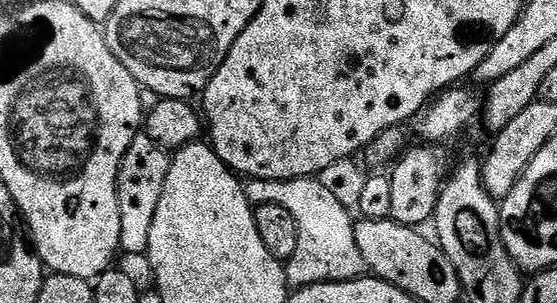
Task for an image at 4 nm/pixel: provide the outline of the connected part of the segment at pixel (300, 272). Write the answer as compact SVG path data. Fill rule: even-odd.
M318 177L293 178L285 182L263 180L258 186L263 196L283 203L297 220L297 252L285 262L287 281L292 287L308 286L316 280L353 278L364 273L361 248L357 248L355 235L356 219L351 218L352 211L343 206Z

